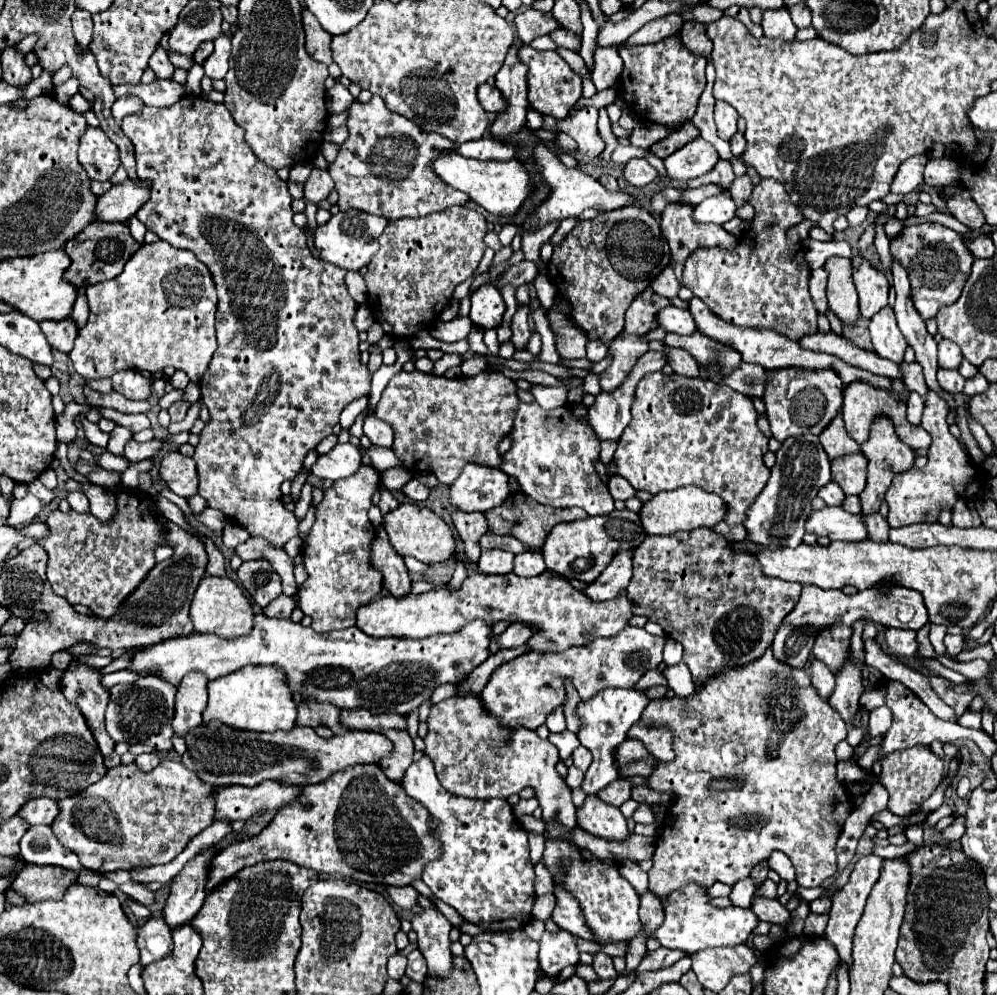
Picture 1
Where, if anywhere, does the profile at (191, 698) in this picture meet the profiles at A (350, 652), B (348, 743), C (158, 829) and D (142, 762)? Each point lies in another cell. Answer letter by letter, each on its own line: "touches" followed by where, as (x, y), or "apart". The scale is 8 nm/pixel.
A: touches (193, 671)
B: touches (192, 729)
C: apart
D: apart

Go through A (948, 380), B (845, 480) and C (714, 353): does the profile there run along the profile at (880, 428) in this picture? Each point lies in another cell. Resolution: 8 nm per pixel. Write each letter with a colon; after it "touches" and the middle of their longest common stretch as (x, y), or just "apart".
A: apart
B: touches (866, 472)
C: apart

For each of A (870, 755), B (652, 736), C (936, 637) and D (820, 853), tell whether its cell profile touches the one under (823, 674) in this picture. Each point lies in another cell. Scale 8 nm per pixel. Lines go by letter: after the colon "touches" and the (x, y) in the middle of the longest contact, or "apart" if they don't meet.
A: apart
B: apart
C: apart
D: touches (815, 688)

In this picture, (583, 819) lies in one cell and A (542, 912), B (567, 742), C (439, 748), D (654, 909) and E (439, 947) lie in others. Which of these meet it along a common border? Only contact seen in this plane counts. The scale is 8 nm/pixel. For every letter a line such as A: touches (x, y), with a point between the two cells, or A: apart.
A: apart
B: apart
C: touches (576, 817)
D: apart
E: apart

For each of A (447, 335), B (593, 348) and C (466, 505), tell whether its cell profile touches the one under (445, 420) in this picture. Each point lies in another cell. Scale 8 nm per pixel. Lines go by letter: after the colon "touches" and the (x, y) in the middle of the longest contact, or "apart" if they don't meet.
A: apart
B: apart
C: touches (473, 463)

